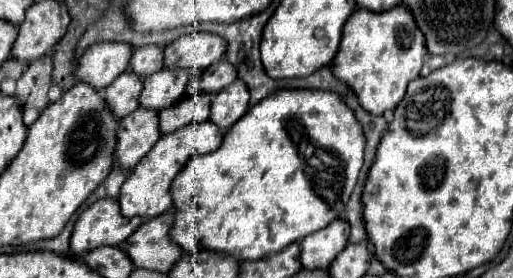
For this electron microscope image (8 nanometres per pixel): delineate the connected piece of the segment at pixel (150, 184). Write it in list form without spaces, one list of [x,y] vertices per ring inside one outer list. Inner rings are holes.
[[[211,120],[205,122],[197,122],[197,124],[189,124],[183,126],[171,134],[163,134],[157,144],[153,146],[153,150],[139,160],[139,164],[133,168],[133,172],[129,174],[129,178],[125,180],[125,184],[121,186],[121,196],[119,196],[119,206],[121,206],[121,214],[125,216],[149,216],[155,218],[167,210],[173,208],[173,196],[171,196],[171,182],[177,176],[177,172],[197,154],[207,154],[207,152],[215,152],[223,142],[223,134],[219,130],[219,126],[215,126]]]

